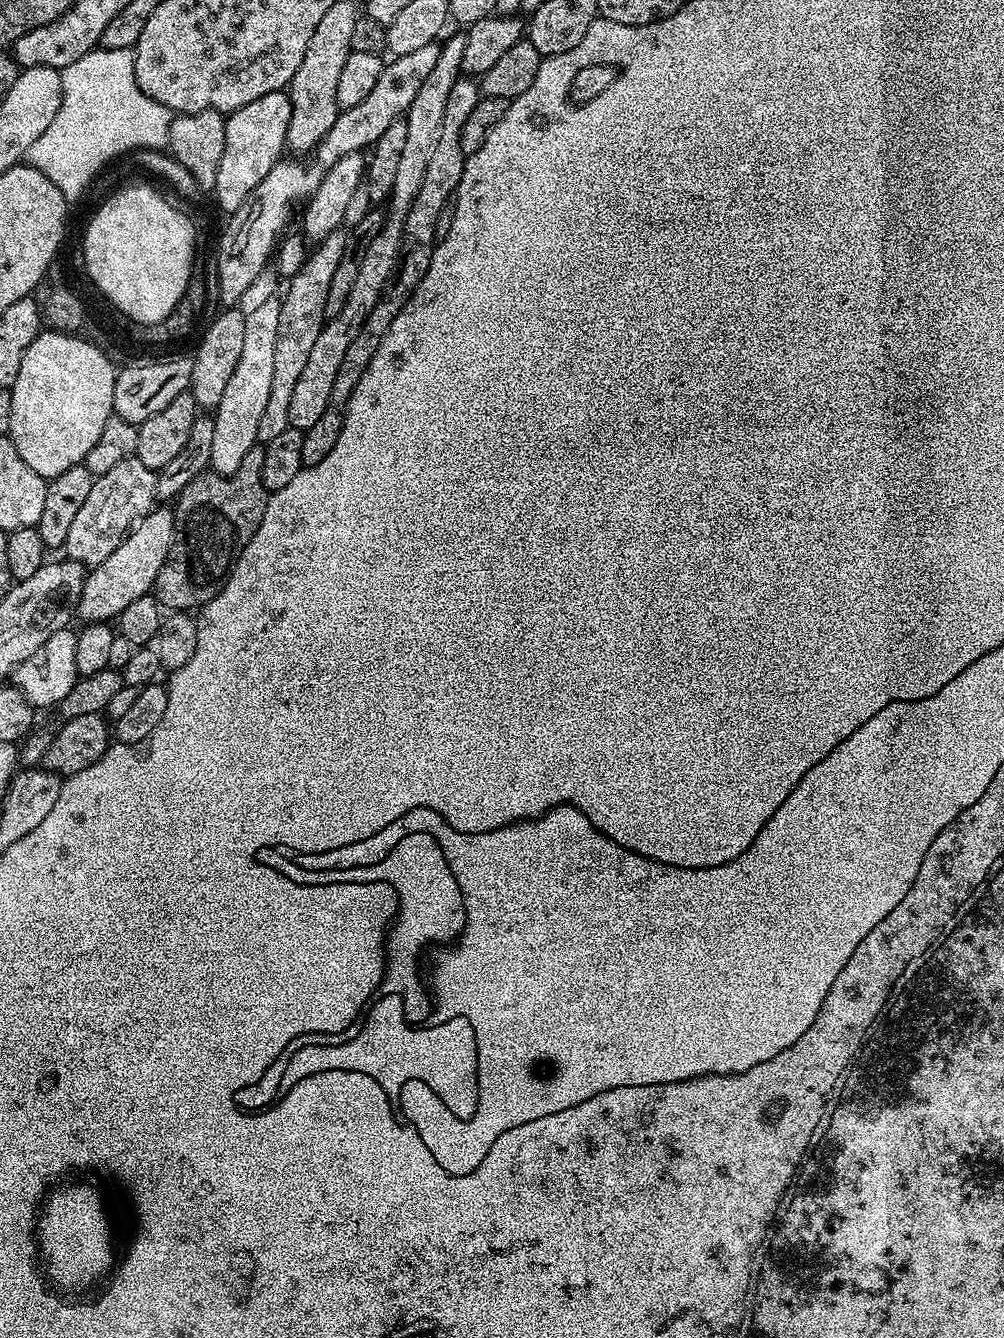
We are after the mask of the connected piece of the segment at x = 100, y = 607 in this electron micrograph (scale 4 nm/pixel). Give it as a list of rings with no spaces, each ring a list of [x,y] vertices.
[[[157,506],[147,512],[120,543],[118,550],[85,575],[76,616],[89,624],[112,622],[120,617],[126,606],[130,606],[130,602],[149,595],[156,587],[158,570],[162,570],[166,562],[166,554],[170,554],[175,533],[176,514],[171,507]]]

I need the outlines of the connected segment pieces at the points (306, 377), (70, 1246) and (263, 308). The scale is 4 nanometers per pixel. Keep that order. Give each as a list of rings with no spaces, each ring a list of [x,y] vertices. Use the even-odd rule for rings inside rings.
[[[467,35],[452,36],[448,41],[440,44],[438,62],[434,62],[434,70],[426,77],[426,82],[414,94],[414,102],[410,102],[408,111],[403,117],[406,122],[406,143],[402,149],[402,158],[398,161],[396,176],[392,194],[386,201],[386,219],[384,225],[363,245],[360,254],[360,265],[354,286],[346,298],[346,306],[338,310],[338,314],[331,317],[325,323],[318,338],[311,347],[310,358],[295,383],[294,394],[291,395],[289,422],[293,428],[306,429],[314,426],[326,406],[330,406],[330,394],[334,391],[334,378],[338,378],[338,366],[342,366],[342,358],[350,342],[358,338],[358,330],[362,330],[362,322],[374,310],[374,302],[382,294],[390,274],[394,274],[396,263],[402,255],[400,243],[404,237],[404,223],[406,214],[418,194],[418,186],[422,186],[422,178],[426,174],[426,166],[430,163],[430,157],[434,145],[438,143],[438,134],[442,134],[442,117],[446,111],[446,98],[450,95],[450,89],[454,82],[461,79],[464,67],[464,55],[466,54]]]
[[[64,1182],[59,1186],[53,1187],[43,1201],[42,1211],[39,1213],[36,1226],[38,1256],[42,1261],[43,1275],[47,1277],[61,1293],[84,1294],[87,1288],[94,1287],[100,1279],[103,1281],[105,1277],[113,1271],[112,1232],[108,1229],[108,1216],[104,1213],[104,1204],[100,1201],[99,1194],[88,1184],[68,1183],[69,1182]]]
[[[266,270],[248,289],[246,294],[240,296],[238,307],[245,315],[245,331],[243,337],[242,354],[239,355],[234,372],[223,391],[221,401],[215,406],[212,421],[214,422],[214,447],[210,449],[210,468],[220,476],[232,476],[242,466],[242,458],[250,454],[252,448],[258,444],[258,425],[261,415],[265,411],[266,402],[269,401],[270,386],[273,383],[274,346],[277,343],[278,314],[282,297],[282,284],[271,271]]]

